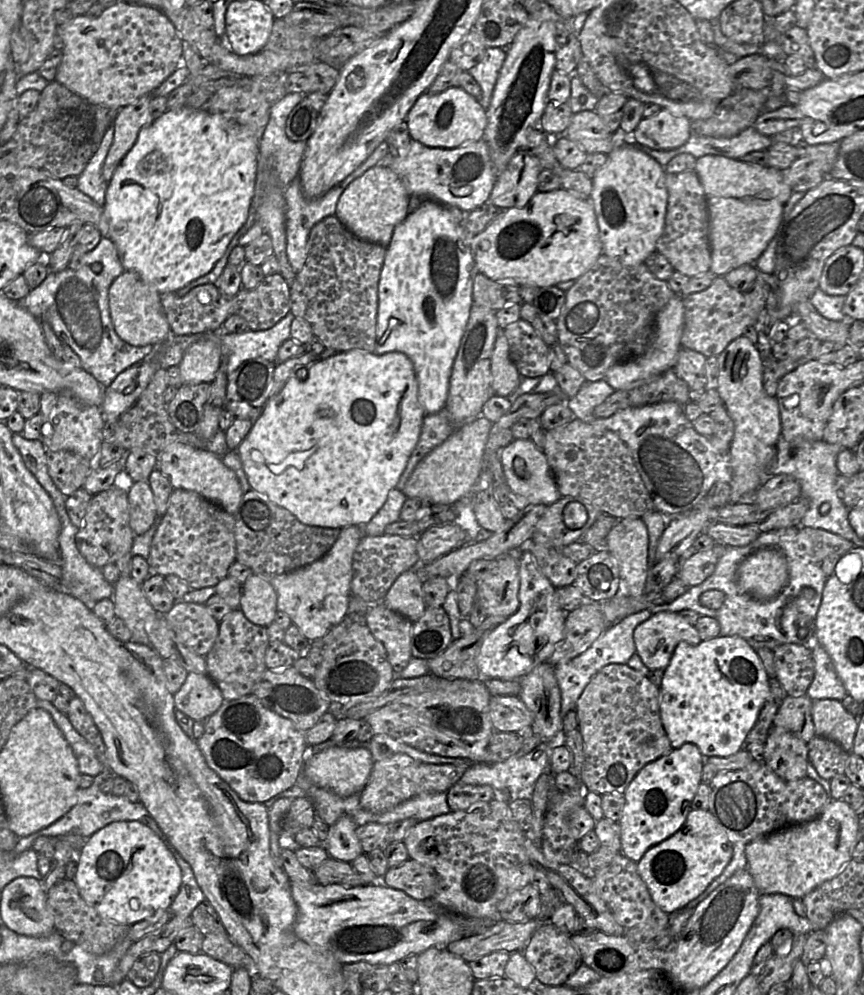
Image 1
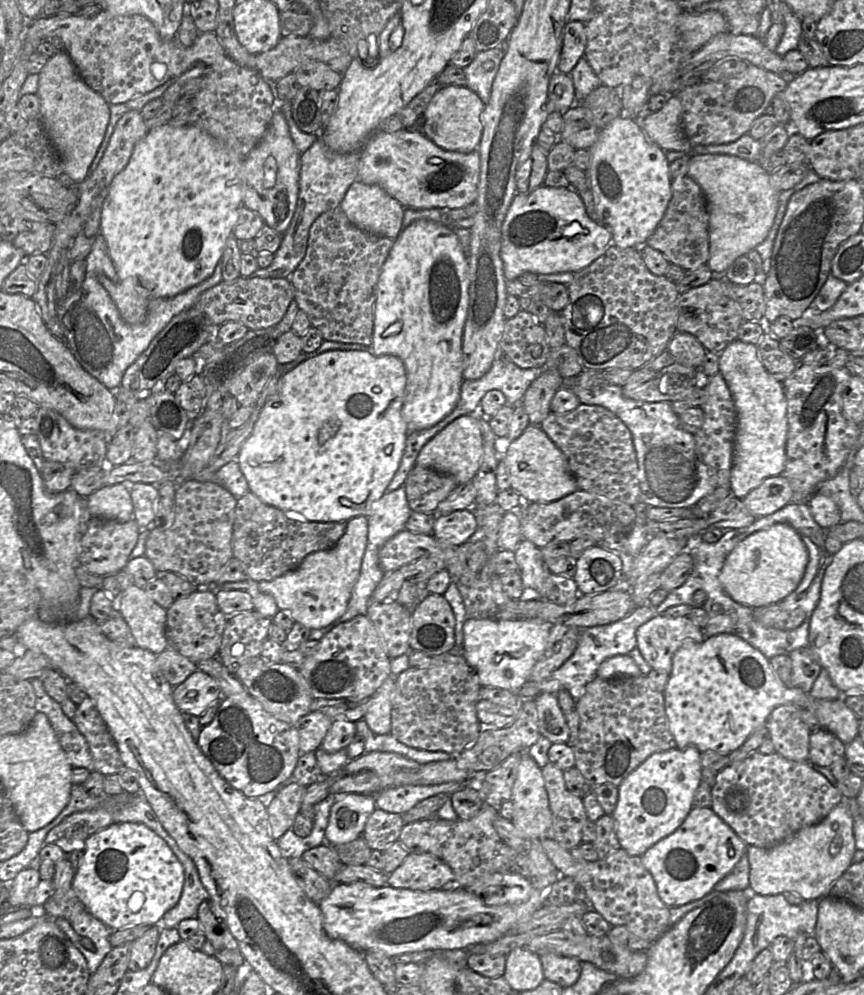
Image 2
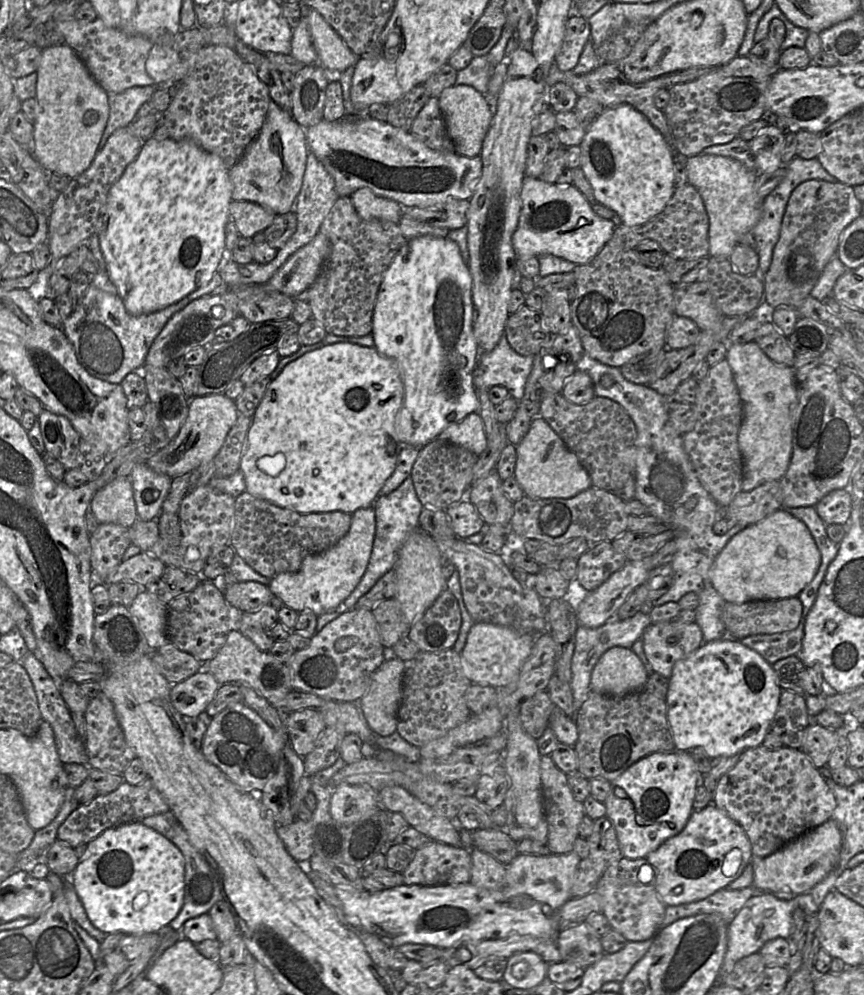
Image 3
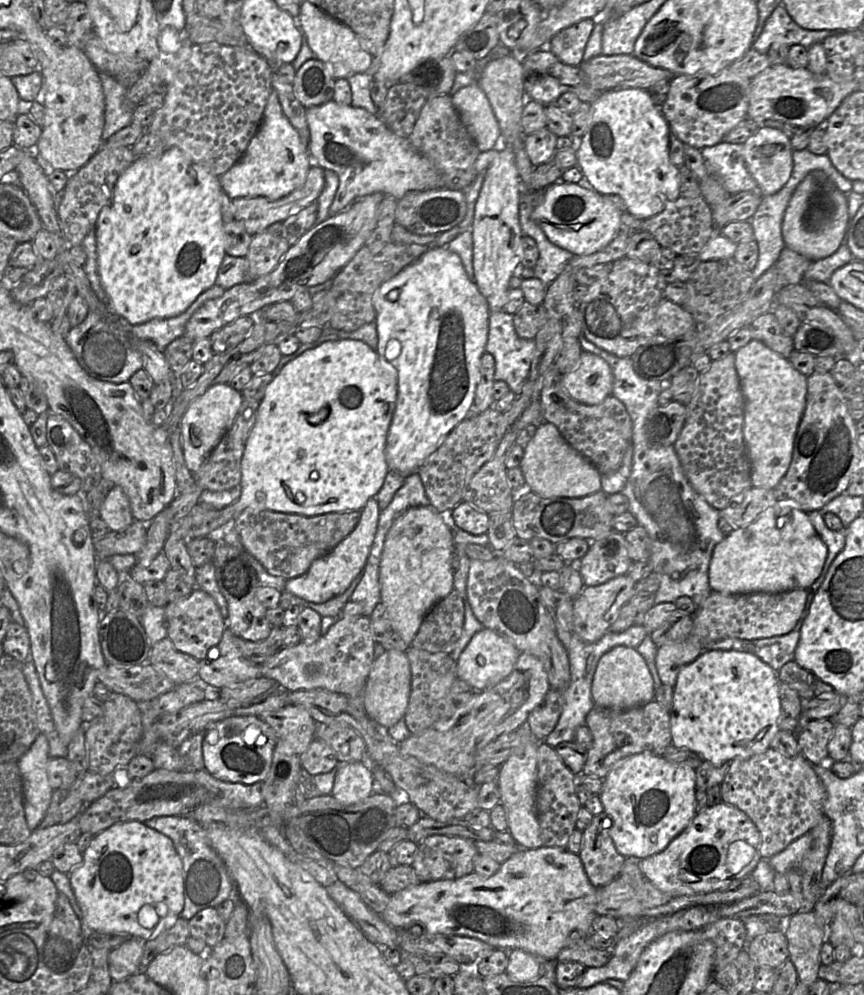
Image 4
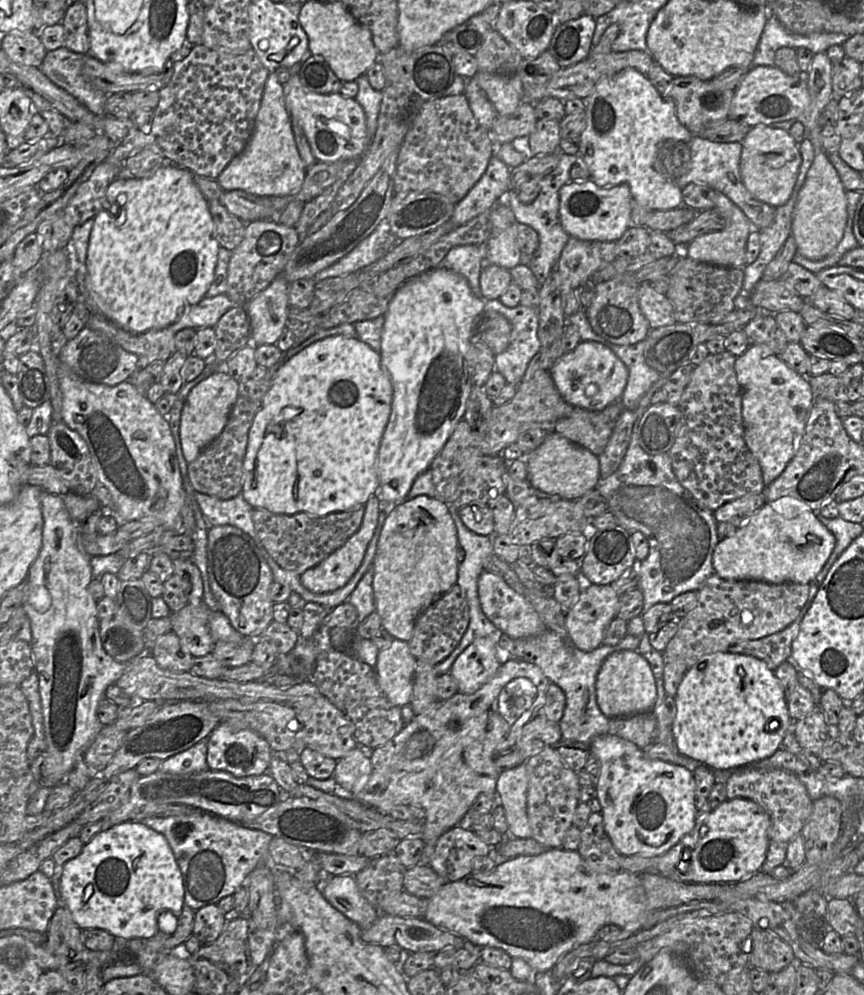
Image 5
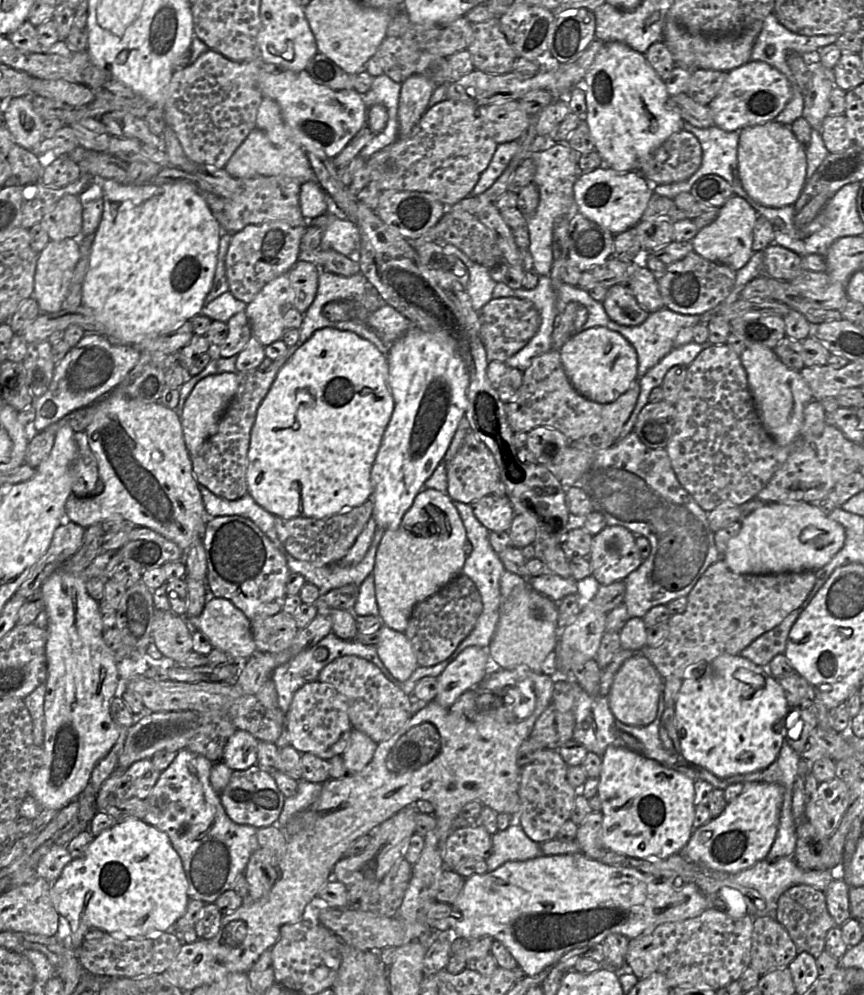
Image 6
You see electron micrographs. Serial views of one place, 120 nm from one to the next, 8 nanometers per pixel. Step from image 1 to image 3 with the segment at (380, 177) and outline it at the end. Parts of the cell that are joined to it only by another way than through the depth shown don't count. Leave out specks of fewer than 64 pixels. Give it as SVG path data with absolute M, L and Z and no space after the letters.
M362 188L350 195L357 214L365 220L382 220L399 223L403 207L397 202L375 195Z

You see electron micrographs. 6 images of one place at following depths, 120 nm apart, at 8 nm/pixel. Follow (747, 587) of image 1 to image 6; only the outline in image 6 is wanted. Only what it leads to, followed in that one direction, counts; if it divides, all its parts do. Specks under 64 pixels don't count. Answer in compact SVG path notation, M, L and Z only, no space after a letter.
M787 500L767 503L743 517L739 533L728 541L727 548L721 555L729 569L737 574L767 575L817 571L841 550L845 538L844 527L829 519L813 504Z

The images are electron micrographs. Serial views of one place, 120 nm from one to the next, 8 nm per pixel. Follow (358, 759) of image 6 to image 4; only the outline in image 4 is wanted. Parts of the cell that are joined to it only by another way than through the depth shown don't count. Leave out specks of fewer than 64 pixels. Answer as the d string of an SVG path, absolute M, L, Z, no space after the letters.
M362 761L341 765L335 776L331 796L343 805L352 805L365 800L372 793L373 776L370 768Z

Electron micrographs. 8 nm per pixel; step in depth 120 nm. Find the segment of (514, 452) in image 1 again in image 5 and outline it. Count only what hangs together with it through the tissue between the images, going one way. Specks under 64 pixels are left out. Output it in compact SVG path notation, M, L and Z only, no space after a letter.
M556 431L548 432L544 442L533 452L525 455L527 477L535 488L550 496L578 500L585 493L594 489L599 482L598 457Z

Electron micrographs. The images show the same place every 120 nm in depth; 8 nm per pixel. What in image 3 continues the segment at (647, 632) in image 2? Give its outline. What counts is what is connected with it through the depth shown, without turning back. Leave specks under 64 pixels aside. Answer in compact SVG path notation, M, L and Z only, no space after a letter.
M677 620L652 623L644 630L641 639L653 670L668 679L675 663L704 642L702 630L696 622Z

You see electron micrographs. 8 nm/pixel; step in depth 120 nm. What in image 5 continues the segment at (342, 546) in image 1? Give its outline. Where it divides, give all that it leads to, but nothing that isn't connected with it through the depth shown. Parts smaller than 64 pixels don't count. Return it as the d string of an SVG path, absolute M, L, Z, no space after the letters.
M378 494L371 495L364 506L364 517L360 528L344 543L344 545L331 553L316 566L300 574L300 582L303 587L313 593L332 592L343 587L358 570L378 524L378 517L381 512L381 501L379 500Z

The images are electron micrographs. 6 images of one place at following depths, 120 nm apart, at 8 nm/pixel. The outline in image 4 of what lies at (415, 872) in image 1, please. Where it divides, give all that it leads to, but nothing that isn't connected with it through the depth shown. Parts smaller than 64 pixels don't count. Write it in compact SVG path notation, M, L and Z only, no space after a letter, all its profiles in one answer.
M432 835L420 843L411 865L421 882L454 880L474 872L475 841L460 836Z

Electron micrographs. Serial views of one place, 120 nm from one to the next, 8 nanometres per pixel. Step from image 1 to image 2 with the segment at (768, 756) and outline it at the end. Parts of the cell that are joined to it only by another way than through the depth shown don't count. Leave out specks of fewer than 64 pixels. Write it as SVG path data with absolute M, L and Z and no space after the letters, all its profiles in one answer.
M777 706L766 720L766 728L776 753L792 761L808 760L811 732L801 719L801 708Z

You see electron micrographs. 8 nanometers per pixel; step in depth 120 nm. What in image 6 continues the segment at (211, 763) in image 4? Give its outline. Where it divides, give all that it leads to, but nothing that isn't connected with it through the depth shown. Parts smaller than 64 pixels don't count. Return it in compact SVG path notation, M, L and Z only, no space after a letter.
M237 729L225 745L222 761L234 770L246 770L257 763L259 740L245 730Z

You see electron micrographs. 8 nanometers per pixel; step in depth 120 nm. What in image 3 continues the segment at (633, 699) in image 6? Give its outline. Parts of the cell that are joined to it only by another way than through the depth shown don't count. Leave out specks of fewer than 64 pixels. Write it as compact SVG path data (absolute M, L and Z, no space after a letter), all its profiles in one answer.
M631 648L607 650L598 660L591 676L591 690L604 695L622 696L644 688L648 673Z

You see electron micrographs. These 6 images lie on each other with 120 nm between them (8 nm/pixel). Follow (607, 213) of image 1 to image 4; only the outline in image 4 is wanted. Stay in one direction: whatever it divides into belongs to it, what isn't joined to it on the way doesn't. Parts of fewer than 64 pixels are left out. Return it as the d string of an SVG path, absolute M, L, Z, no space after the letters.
M648 90L605 91L592 103L589 126L573 147L577 166L594 191L619 196L627 212L638 219L651 218L681 195L679 168L669 157L669 135L661 106L655 104Z

